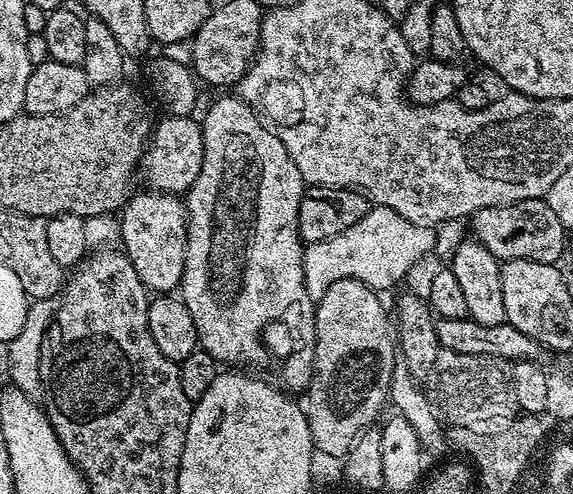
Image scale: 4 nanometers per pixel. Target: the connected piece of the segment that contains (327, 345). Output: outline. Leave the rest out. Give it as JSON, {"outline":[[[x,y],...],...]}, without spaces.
{"outline":[[[355,279],[336,281],[324,297],[316,300],[314,308],[314,375],[310,379],[308,394],[304,399],[306,420],[315,452],[326,455],[345,456],[359,435],[371,426],[370,423],[387,406],[390,394],[396,343],[392,338],[392,319],[386,316],[386,307],[381,303],[379,292],[373,291]]]}

